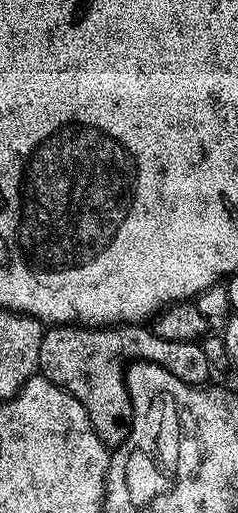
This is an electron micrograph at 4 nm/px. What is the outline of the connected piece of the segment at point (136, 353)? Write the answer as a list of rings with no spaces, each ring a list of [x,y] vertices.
[[[119,324],[117,326],[55,326],[42,335],[38,374],[52,384],[66,390],[88,412],[96,436],[108,448],[117,448],[130,434],[134,419],[134,405],[128,396],[124,367],[133,362],[151,362],[184,380],[189,386],[202,386],[211,381],[211,364],[198,342],[164,340],[146,324]]]

